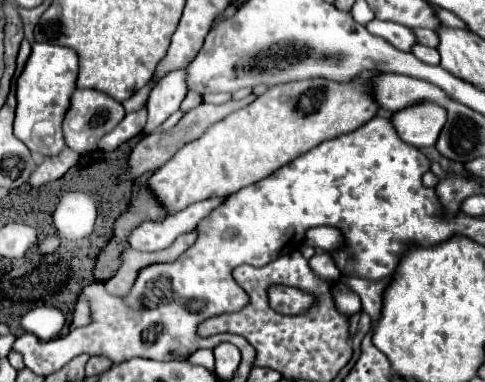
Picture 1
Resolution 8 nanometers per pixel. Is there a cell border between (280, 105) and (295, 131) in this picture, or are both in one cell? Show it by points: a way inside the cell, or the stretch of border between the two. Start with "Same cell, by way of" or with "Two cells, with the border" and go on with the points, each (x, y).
Same cell, by way of (289, 118)

